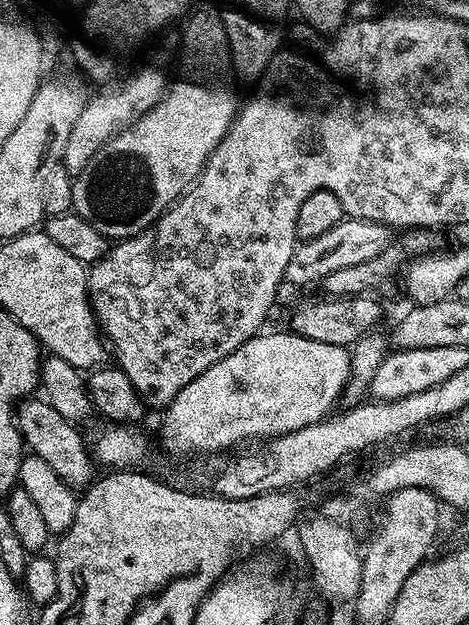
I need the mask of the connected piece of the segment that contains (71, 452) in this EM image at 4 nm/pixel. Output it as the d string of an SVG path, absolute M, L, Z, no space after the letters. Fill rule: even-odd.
M45 399L30 400L26 405L21 405L16 416L16 423L22 432L25 447L33 455L44 458L64 483L75 490L82 490L95 479L96 460L88 444L82 441L82 436L77 432L75 425L66 420Z

